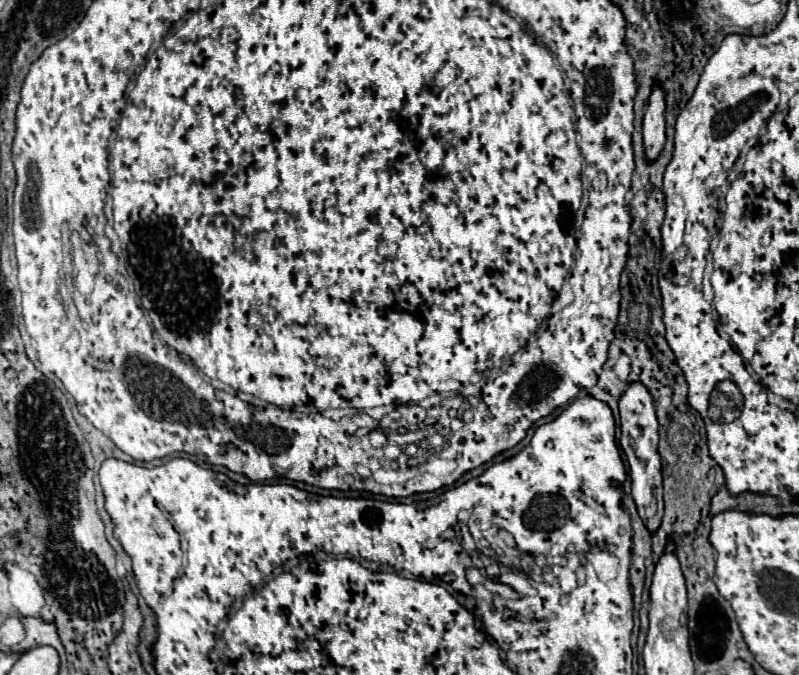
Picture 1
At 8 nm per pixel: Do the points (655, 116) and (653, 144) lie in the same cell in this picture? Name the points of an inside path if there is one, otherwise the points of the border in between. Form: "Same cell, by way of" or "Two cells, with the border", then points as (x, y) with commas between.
Same cell, by way of (653, 123), (654, 139)

